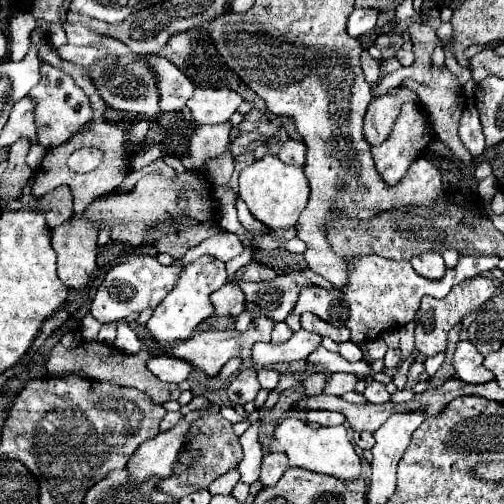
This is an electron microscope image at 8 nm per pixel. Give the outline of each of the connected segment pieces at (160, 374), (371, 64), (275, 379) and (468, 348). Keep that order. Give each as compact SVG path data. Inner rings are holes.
M153 356L147 360L147 368L163 382L183 382L189 372L193 370L191 364L183 362L183 360L175 360L171 356Z
M363 50L363 54L361 54L361 68L363 68L365 80L367 80L369 84L377 84L377 82L379 82L379 68L381 68L381 60L371 58L367 50Z
M259 368L257 376L259 376L261 386L267 388L267 390L275 390L277 384L279 384L279 372L273 370L273 368Z
M467 340L457 344L453 366L455 366L459 380L463 380L467 384L481 384L481 382L493 380L493 372L483 366L483 356Z

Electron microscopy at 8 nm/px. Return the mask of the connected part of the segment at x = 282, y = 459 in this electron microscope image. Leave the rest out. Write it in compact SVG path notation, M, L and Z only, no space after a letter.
M285 452L265 454L263 464L261 464L259 480L263 482L263 486L273 486L285 470L287 470L287 454Z

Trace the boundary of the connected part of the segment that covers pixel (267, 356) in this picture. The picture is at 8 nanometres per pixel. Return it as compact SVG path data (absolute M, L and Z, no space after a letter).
M301 328L283 344L273 344L273 342L253 344L251 360L257 366L289 364L289 362L295 362L295 360L305 360L319 344L321 344L319 334L307 332L307 330Z

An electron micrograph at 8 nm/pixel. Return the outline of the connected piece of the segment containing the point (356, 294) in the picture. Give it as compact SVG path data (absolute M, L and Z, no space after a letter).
M461 254L459 256L459 262L457 266L453 268L447 268L445 276L439 278L439 280L427 280L423 276L419 276L413 268L411 268L411 262L409 260L403 260L403 262L397 262L397 260L387 260L383 256L361 256L361 258L347 258L347 264L349 264L349 282L345 288L323 288L323 286L311 286L311 288L303 288L303 292L299 294L299 300L293 308L295 314L303 314L303 312L313 312L317 314L319 318L327 320L329 324L335 324L337 328L349 328L351 332L351 342L355 344L361 344L361 342L367 342L367 340L373 340L373 338L379 338L385 330L397 330L397 328L403 328L407 322L413 320L415 316L415 310L419 308L419 302L423 296L433 296L433 298L443 298L447 296L447 292L455 286L455 284L461 284L465 278L471 278L471 276L477 276L481 272L487 272L487 270L493 270L497 268L499 264L499 256L491 254L491 256L475 256L475 254Z

